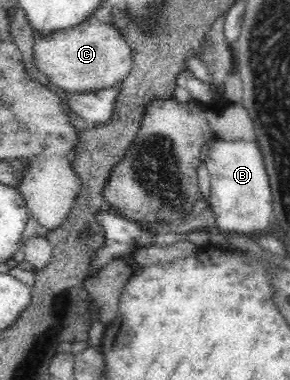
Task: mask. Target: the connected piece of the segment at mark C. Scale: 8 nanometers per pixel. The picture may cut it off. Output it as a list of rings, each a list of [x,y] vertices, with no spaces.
[[[93,16],[79,24],[51,34],[35,34],[34,61],[41,74],[64,91],[88,91],[116,87],[127,78],[132,68],[129,45],[113,25],[97,21]]]

